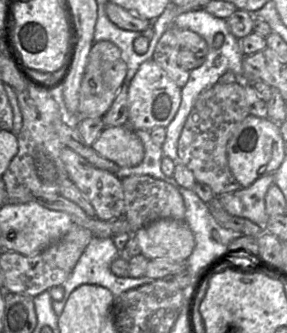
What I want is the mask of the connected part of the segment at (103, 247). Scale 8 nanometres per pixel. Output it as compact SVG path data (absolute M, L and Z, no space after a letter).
M92 237L71 274L61 285L64 290L63 298L52 301L52 307L57 317L63 312L71 292L80 285L102 286L117 298L126 291L148 284L146 276L123 278L114 275L110 266L117 258L119 258L118 249L113 242L113 238Z

